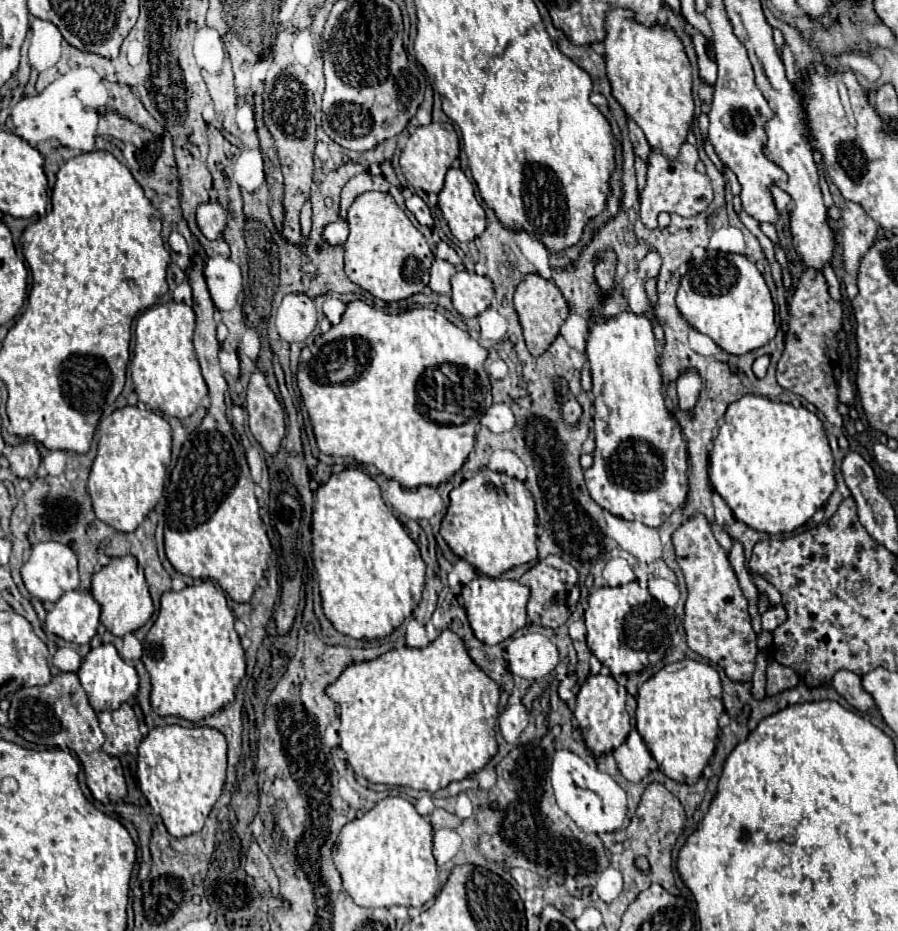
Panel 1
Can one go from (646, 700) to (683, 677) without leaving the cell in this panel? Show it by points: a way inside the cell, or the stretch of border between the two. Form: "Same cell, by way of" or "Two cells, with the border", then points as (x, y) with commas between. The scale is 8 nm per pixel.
Same cell, by way of (651, 705)

